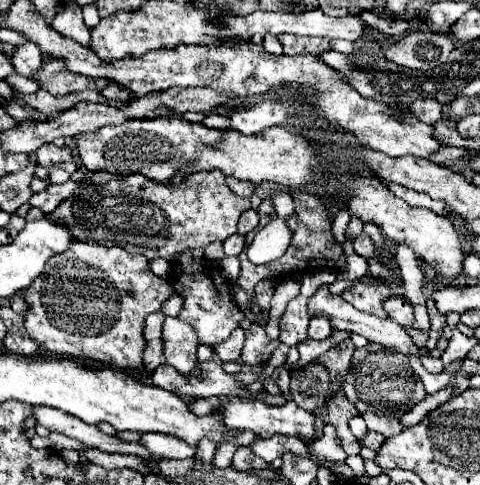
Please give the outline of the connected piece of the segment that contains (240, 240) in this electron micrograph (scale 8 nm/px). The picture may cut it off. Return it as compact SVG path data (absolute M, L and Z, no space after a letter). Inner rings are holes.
M232 235L232 237L228 237L228 239L224 241L224 253L238 257L238 255L242 253L242 249L244 249L244 241L246 241L246 239L244 239L242 235Z

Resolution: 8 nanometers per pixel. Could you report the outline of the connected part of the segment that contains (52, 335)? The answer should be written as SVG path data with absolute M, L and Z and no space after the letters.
M74 241L66 253L52 257L44 267L44 273L38 275L36 281L32 281L32 285L26 289L24 301L30 305L30 313L26 315L26 331L38 341L40 347L54 355L100 361L106 367L124 371L142 371L142 353L146 349L142 335L144 319L158 311L160 303L172 295L172 285L152 273L146 257L132 255L120 247Z

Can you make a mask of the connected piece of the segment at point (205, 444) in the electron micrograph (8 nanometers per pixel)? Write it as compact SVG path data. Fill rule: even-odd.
M202 439L202 441L198 443L198 451L196 451L194 459L200 459L200 461L212 461L212 459L214 459L214 451L216 451L214 443L208 441L208 439Z

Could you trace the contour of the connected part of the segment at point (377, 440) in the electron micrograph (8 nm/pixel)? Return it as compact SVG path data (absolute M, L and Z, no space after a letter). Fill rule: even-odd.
M368 431L368 433L366 433L366 437L364 437L364 441L358 441L358 443L360 443L360 447L368 447L368 449L376 451L376 449L384 443L384 435Z

